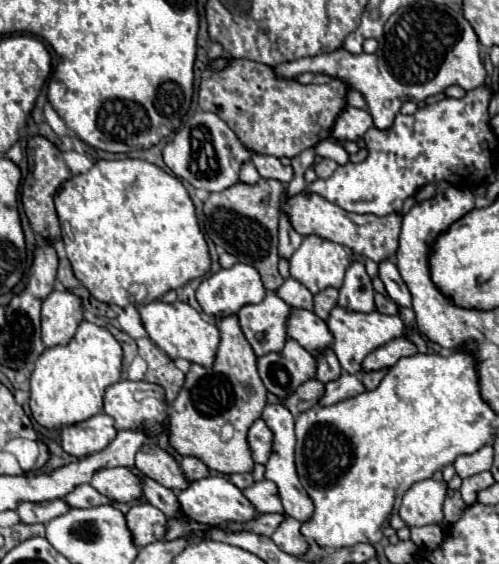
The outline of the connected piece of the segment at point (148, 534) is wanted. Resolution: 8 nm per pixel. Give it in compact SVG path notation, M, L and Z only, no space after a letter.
M147 501L135 503L129 509L129 513L125 515L125 519L127 519L127 527L133 535L133 543L137 547L159 541L161 535L165 535L167 517Z

